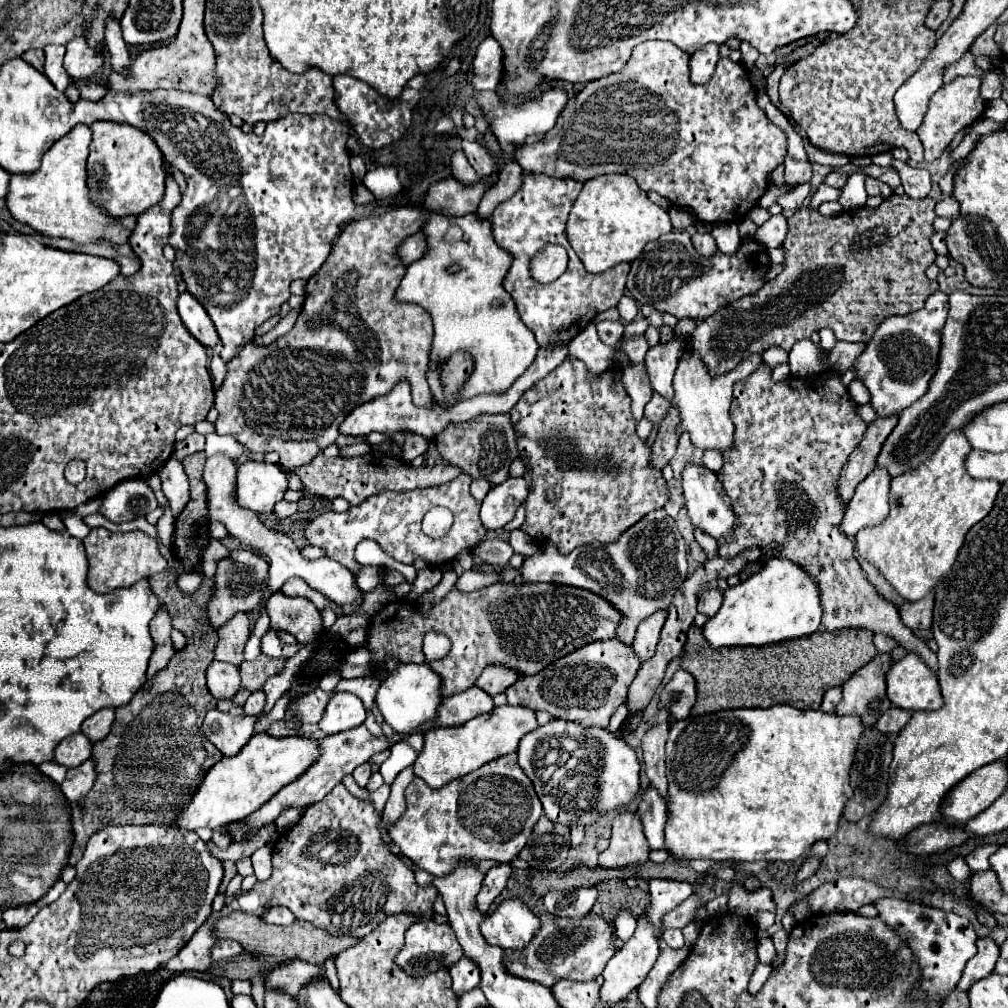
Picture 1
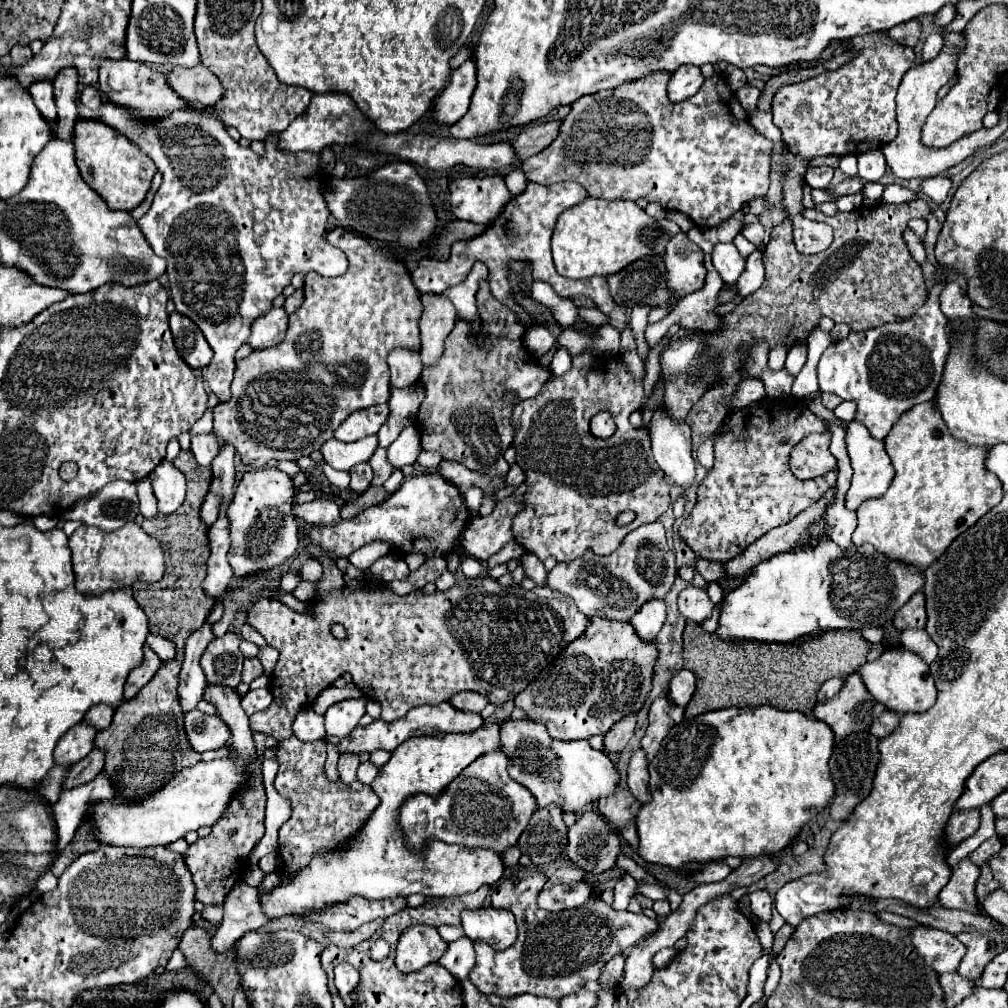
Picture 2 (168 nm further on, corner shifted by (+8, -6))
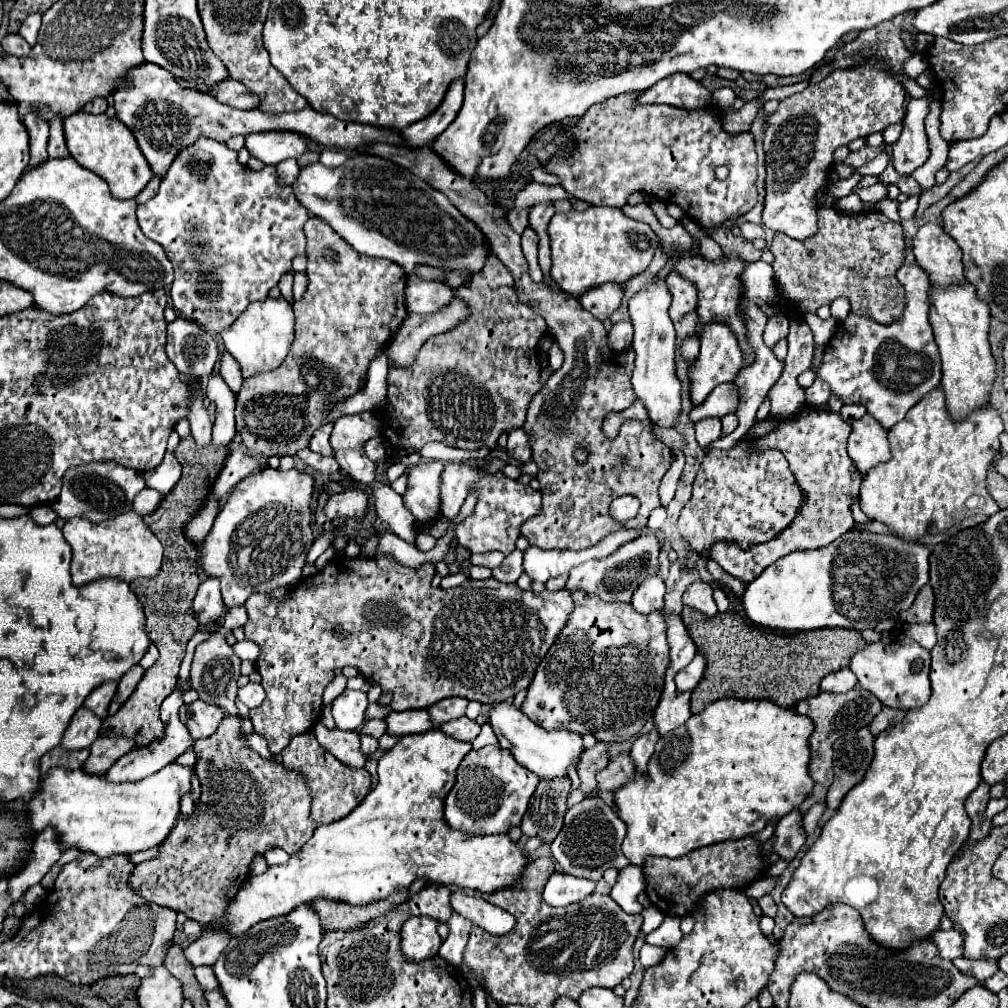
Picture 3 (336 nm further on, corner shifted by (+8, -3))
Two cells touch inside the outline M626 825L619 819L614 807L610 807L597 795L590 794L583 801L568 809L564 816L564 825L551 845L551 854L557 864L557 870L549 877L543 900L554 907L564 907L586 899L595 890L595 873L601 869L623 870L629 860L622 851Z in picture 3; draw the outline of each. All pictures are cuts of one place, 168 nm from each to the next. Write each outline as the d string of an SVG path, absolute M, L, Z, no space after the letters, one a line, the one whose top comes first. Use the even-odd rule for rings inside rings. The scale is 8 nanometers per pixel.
M590 794L583 801L568 809L564 816L564 825L551 845L551 854L560 872L595 879L595 873L601 869L623 870L629 860L622 851L626 825L619 819L614 807L610 807L597 795Z
M559 869L548 878L542 891L543 900L554 907L564 907L586 899L595 890L597 881L575 877Z

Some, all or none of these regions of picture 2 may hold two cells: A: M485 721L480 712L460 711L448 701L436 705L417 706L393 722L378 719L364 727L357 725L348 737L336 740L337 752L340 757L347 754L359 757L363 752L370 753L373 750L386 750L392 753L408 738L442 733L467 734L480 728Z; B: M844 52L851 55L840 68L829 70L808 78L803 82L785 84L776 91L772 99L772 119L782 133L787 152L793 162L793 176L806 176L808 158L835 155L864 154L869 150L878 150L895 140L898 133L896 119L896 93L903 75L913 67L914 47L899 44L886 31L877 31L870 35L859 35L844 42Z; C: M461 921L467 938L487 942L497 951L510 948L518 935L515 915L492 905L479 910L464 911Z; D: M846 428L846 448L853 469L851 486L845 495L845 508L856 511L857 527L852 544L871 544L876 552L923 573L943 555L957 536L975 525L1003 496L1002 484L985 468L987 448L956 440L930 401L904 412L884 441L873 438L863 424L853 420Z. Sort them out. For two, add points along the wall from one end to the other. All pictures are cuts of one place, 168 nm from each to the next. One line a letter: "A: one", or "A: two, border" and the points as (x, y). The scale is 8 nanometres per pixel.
A: one
B: one
C: one
D: two, border (884, 441), (884, 450), (893, 467), (893, 477), (881, 495), (867, 499), (855, 510)

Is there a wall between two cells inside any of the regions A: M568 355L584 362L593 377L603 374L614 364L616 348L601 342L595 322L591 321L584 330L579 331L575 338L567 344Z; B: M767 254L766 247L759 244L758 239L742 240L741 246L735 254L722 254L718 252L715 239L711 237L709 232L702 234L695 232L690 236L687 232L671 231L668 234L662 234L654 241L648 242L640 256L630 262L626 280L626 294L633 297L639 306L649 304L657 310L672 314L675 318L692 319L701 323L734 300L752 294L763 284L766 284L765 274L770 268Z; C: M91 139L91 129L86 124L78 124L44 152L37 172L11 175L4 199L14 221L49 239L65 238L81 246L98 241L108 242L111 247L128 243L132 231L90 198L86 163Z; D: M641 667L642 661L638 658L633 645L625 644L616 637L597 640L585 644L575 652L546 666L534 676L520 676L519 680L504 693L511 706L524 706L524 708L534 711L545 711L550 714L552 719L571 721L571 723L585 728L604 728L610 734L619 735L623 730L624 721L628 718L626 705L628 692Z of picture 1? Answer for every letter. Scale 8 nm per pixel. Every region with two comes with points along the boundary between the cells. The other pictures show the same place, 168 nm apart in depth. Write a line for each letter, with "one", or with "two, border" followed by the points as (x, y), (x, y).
A: one
B: two, border (690, 236), (690, 244), (700, 255), (708, 257), (717, 252)
C: one
D: two, border (625, 703), (609, 718), (607, 728)

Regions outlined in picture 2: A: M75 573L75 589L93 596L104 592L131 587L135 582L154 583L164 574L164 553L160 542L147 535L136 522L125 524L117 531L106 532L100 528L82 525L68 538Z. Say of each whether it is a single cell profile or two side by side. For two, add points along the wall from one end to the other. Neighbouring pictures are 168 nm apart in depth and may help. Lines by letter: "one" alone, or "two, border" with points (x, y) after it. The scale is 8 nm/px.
A: one

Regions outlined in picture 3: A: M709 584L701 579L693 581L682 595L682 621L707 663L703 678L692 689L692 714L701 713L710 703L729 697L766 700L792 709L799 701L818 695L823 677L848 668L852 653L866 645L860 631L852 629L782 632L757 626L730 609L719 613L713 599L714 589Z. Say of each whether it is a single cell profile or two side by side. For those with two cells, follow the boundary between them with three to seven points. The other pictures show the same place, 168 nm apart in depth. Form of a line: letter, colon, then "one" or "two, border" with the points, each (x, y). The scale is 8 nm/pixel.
A: two, border (683, 606), (690, 606), (708, 616), (717, 613)

